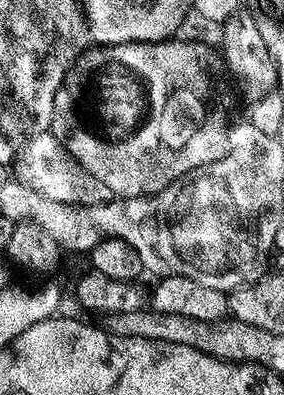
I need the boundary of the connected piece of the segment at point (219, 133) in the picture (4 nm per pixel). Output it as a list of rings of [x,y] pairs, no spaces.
[[[179,39],[118,43],[117,45],[93,44],[85,49],[84,54],[72,64],[68,74],[64,76],[58,87],[58,93],[54,95],[50,131],[60,140],[62,147],[66,149],[68,154],[98,183],[104,183],[117,198],[148,197],[151,193],[162,191],[174,179],[178,179],[206,163],[214,163],[218,159],[222,159],[222,155],[228,152],[230,121],[224,118],[224,105],[216,98],[216,77],[212,74],[212,64],[215,61],[218,61],[218,57],[213,46],[190,43]]]

